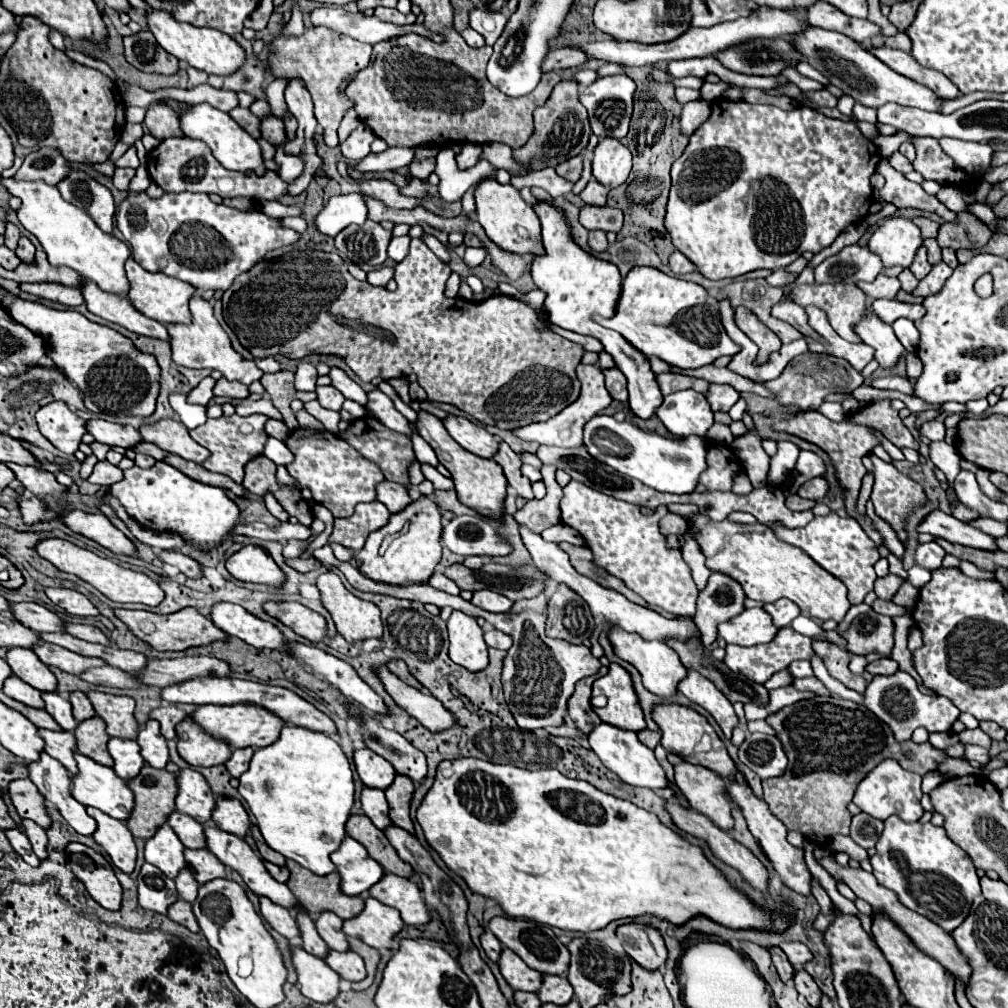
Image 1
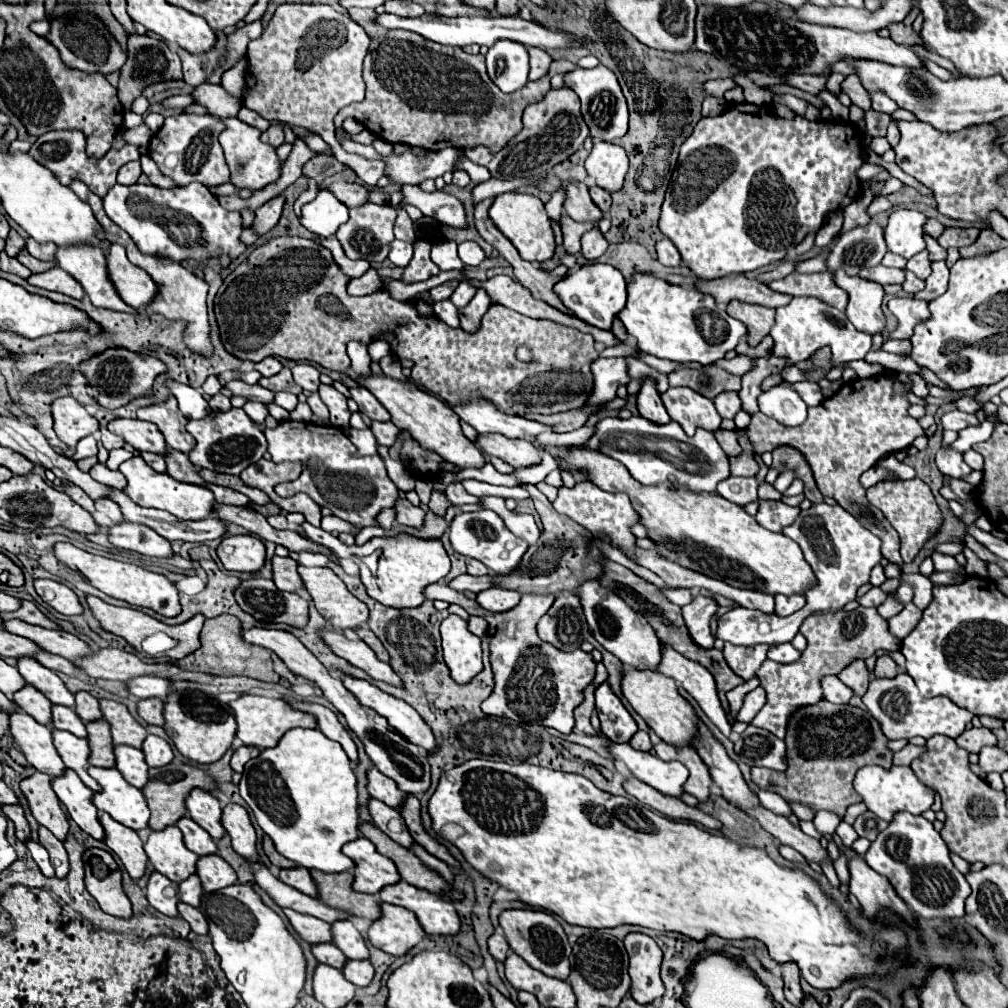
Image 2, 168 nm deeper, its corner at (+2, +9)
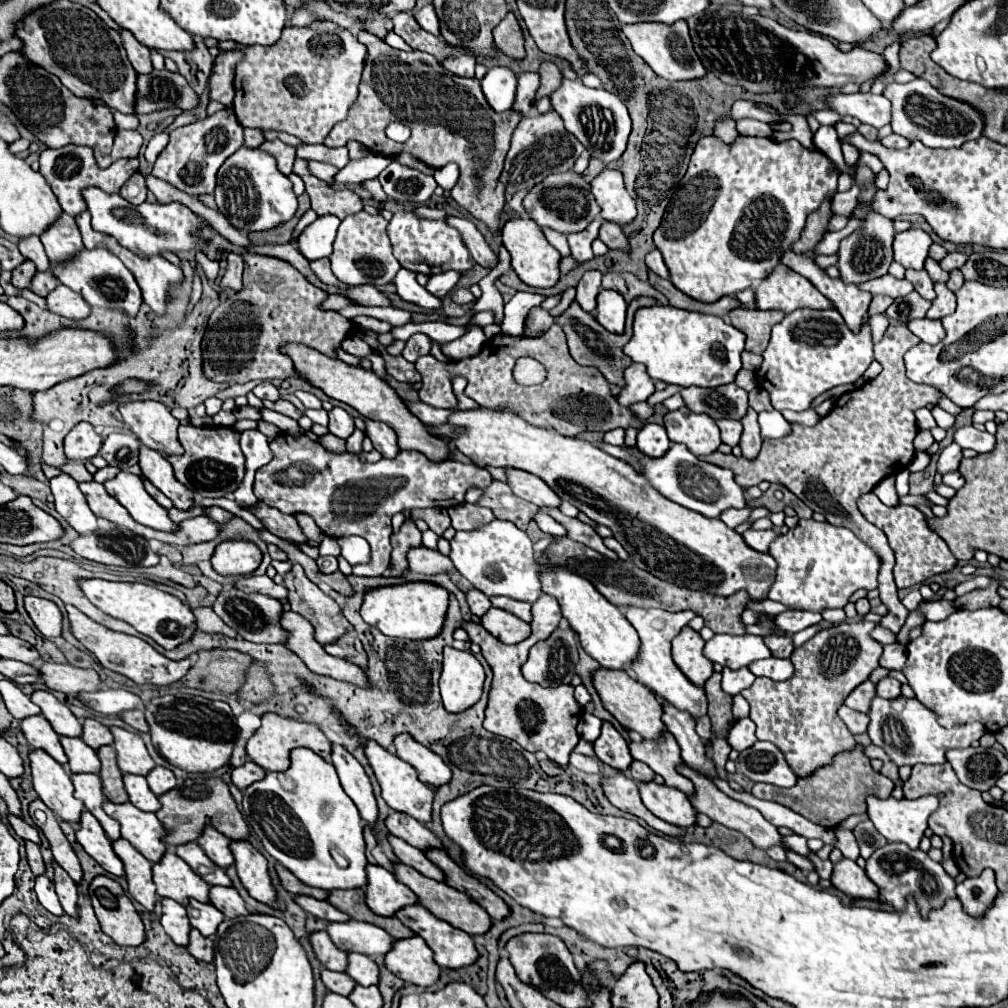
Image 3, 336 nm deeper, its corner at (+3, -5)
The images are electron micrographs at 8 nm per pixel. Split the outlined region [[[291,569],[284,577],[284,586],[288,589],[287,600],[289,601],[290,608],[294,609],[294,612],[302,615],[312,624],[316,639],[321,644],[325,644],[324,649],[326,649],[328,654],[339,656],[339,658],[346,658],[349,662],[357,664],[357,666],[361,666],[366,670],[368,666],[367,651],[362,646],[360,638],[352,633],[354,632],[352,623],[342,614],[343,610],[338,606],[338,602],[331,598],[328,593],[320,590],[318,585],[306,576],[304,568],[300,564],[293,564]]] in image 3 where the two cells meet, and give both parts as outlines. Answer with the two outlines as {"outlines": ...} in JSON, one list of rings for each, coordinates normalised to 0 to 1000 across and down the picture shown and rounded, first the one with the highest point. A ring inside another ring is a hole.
{"outlines":[[[[291,560],[289,564],[282,572],[282,581],[286,584],[285,595],[292,607],[300,610],[310,619],[315,637],[322,640],[327,639],[338,634],[338,631],[341,631],[341,629],[351,627],[349,618],[339,609],[340,605],[335,601],[335,597],[328,593],[325,588],[317,585],[315,580],[304,571],[302,563],[298,560]]],[[[344,628],[338,631],[333,637],[323,639],[321,644],[329,651],[336,651],[336,653],[343,653],[346,657],[354,659],[359,663],[364,664],[365,649],[359,641],[357,633],[351,628]]]]}

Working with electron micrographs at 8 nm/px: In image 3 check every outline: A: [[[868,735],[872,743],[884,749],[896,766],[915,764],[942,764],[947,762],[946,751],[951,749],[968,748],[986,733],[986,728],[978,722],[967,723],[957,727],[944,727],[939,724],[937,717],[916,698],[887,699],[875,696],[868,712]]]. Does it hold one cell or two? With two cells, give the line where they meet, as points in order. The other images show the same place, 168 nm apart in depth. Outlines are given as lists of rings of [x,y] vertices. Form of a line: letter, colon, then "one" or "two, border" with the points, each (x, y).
A: one

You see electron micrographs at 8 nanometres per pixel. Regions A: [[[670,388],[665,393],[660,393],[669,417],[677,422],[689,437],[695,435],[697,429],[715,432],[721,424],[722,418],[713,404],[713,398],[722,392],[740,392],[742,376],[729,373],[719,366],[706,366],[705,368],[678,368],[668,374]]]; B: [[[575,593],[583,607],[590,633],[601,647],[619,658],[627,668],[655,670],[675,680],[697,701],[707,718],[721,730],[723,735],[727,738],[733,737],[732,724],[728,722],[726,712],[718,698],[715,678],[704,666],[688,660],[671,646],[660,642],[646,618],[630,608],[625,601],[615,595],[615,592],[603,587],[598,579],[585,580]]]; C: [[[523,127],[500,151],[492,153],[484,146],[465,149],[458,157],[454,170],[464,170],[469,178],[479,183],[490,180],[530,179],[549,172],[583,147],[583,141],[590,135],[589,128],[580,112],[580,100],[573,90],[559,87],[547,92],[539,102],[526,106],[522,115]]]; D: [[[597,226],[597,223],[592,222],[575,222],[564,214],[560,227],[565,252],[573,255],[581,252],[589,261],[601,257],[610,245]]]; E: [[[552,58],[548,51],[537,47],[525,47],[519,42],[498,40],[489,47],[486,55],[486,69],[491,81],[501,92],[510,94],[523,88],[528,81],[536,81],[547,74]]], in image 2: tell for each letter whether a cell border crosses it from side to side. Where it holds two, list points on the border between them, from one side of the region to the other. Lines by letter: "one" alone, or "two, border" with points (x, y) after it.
A: two, border (670, 387), (690, 387), (699, 394), (705, 395), (711, 401)
B: two, border (661, 642), (661, 659), (658, 662), (657, 670)
C: two, border (464, 152), (473, 162), (482, 165), (492, 176)
D: two, border (596, 227), (589, 229), (580, 238), (580, 251)
E: two, border (528, 47), (528, 64), (528, 80)

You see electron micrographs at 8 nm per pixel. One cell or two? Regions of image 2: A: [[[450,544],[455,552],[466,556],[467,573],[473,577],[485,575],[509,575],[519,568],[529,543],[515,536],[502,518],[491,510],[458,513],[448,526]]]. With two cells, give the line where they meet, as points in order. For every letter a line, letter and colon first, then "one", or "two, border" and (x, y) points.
A: two, border (467, 559), (477, 559), (491, 573)

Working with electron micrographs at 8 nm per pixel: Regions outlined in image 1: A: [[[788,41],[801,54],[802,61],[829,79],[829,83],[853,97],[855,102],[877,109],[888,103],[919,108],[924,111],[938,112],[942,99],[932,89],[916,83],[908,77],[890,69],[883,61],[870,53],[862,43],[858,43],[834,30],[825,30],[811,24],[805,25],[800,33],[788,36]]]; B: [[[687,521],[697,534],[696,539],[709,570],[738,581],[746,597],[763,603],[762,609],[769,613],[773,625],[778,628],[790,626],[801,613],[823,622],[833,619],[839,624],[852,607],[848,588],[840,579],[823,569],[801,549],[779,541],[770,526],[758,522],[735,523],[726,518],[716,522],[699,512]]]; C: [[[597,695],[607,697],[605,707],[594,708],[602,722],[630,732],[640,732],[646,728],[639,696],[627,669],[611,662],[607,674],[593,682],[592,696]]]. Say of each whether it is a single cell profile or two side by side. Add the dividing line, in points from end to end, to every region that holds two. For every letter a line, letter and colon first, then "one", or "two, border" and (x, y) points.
A: one
B: two, border (763, 604), (777, 598), (786, 597), (801, 612)
C: one

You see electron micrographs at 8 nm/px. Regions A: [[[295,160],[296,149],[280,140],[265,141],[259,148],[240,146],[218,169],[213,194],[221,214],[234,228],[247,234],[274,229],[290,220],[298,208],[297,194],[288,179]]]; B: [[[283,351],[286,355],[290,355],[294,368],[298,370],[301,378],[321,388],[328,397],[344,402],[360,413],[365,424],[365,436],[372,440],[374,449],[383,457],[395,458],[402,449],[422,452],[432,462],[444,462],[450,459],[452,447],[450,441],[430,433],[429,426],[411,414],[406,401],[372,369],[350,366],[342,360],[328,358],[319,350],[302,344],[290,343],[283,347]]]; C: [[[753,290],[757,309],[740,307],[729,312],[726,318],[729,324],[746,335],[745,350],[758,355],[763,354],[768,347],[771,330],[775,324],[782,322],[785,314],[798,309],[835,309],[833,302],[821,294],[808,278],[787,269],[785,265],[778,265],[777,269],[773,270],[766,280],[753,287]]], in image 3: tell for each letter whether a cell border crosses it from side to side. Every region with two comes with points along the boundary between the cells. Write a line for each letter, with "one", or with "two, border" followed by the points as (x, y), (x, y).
A: two, border (258, 148), (266, 151), (274, 159), (277, 167), (287, 176)
B: two, border (363, 418), (369, 417), (374, 420), (383, 421), (395, 433), (396, 443), (401, 448)
C: two, border (757, 309), (779, 309), (784, 314)

